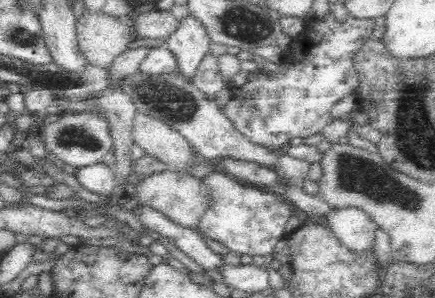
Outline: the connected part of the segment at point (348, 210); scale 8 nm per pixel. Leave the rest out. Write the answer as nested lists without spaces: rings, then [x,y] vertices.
[[[351,205],[329,206],[325,214],[325,219],[331,227],[333,234],[347,247],[351,249],[368,249],[373,246],[375,233],[378,227],[375,221],[361,208]]]

